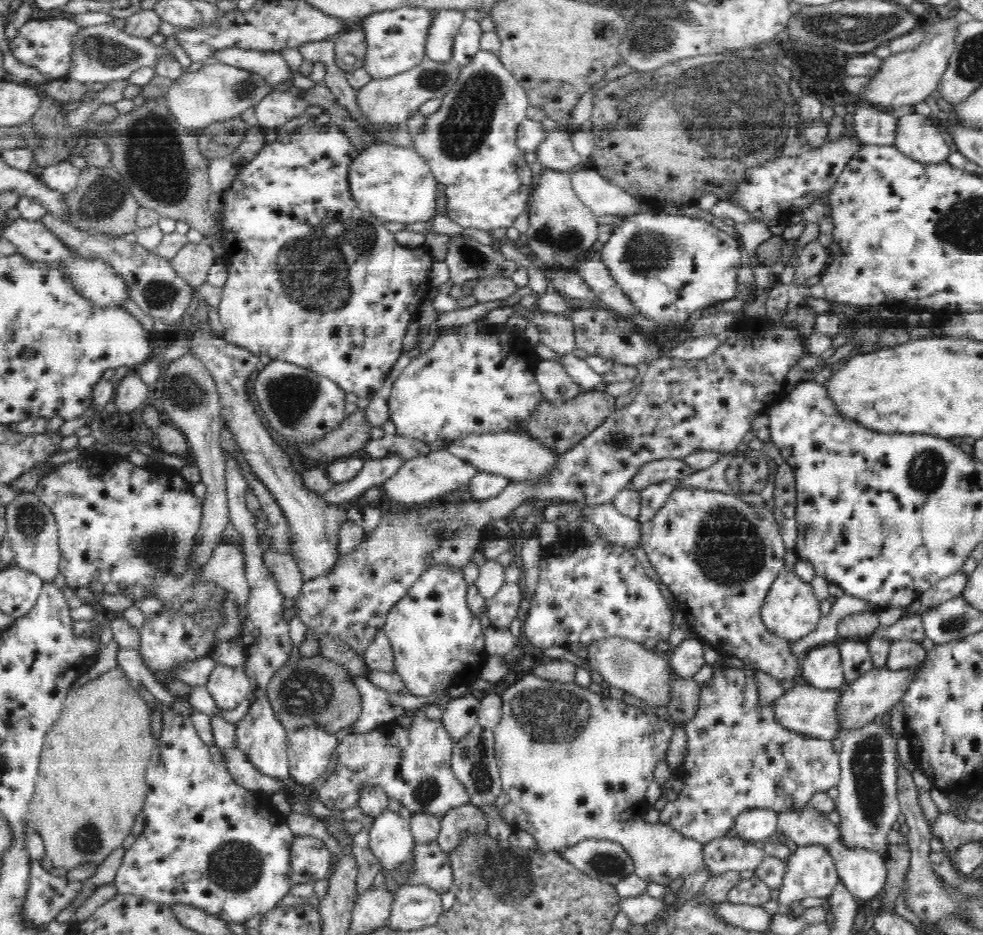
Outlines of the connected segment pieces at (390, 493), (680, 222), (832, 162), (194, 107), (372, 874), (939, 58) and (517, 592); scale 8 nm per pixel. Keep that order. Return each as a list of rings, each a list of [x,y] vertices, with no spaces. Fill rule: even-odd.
[[[444,448],[408,459],[394,476],[382,484],[382,488],[391,501],[406,504],[423,503],[426,500],[443,496],[446,492],[456,490],[462,484],[468,484],[478,472],[480,470],[472,463],[454,456],[448,452],[447,448]]]
[[[655,212],[632,215],[613,228],[609,240],[600,249],[601,262],[604,262],[623,293],[639,310],[639,314],[651,322],[663,326],[684,323],[694,310],[702,308],[702,304],[708,308],[736,296],[736,274],[740,268],[741,247],[737,239],[702,219],[664,212],[658,215]]]
[[[804,136],[796,140],[788,140],[782,148],[780,156],[770,164],[756,164],[744,172],[745,178],[739,185],[738,192],[732,196],[734,204],[750,210],[756,220],[780,220],[792,207],[808,208],[818,196],[826,196],[832,192],[840,173],[844,172],[850,158],[862,148],[862,144],[854,138],[840,138],[834,142],[826,142],[821,148],[812,148]]]
[[[217,63],[203,65],[196,71],[183,72],[173,80],[164,97],[177,125],[200,136],[206,126],[240,116],[273,90],[274,87],[258,73]]]
[[[365,828],[353,835],[354,838],[354,857],[359,869],[356,878],[355,900],[360,898],[360,894],[372,888],[376,875],[381,873],[381,864],[374,856],[369,847],[369,833]]]
[[[953,17],[930,22],[928,32],[924,34],[920,46],[904,52],[891,52],[881,59],[883,63],[872,76],[869,76],[864,92],[858,95],[859,100],[870,102],[881,109],[888,106],[916,105],[918,102],[926,101],[930,95],[936,93],[939,80],[948,66],[955,47],[954,35],[958,25],[954,23]]]
[[[505,582],[498,593],[486,601],[491,626],[509,629],[514,617],[524,610],[525,599],[526,594],[519,583]]]

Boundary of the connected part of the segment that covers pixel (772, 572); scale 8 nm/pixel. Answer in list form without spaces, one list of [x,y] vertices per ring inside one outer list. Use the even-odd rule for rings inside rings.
[[[702,488],[693,489],[674,489],[671,495],[666,499],[662,508],[649,521],[641,524],[641,539],[646,555],[649,558],[650,564],[654,566],[654,570],[659,576],[659,580],[668,586],[668,590],[674,595],[677,611],[684,615],[690,631],[694,632],[696,640],[704,644],[708,643],[719,654],[728,655],[740,659],[748,669],[754,671],[762,671],[779,682],[790,681],[796,678],[798,674],[798,658],[792,654],[789,642],[781,641],[780,638],[773,637],[768,630],[765,629],[764,622],[761,618],[761,609],[764,604],[764,599],[768,596],[772,584],[774,584],[779,574],[783,572],[784,568],[784,554],[786,546],[782,543],[782,527],[776,523],[773,512],[757,507],[756,505],[748,504],[745,498],[734,493],[723,493],[714,490],[706,490]]]

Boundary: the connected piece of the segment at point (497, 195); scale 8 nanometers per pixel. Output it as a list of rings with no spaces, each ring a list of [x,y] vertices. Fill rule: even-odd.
[[[479,50],[474,57],[471,58],[467,65],[460,68],[460,72],[457,76],[457,81],[454,83],[453,87],[441,98],[442,104],[437,108],[434,114],[430,114],[422,126],[422,130],[414,136],[414,148],[420,156],[422,156],[429,168],[432,169],[433,175],[436,181],[443,184],[443,214],[448,216],[450,220],[460,224],[464,228],[476,228],[476,230],[486,230],[490,231],[495,228],[508,228],[513,226],[515,218],[522,214],[526,210],[526,204],[529,197],[532,195],[532,170],[526,162],[526,156],[518,150],[516,145],[517,131],[519,125],[527,118],[526,110],[528,110],[528,95],[527,92],[520,86],[520,83],[516,80],[516,77],[512,76],[512,73],[506,69],[503,62],[497,53],[491,53],[484,50]]]

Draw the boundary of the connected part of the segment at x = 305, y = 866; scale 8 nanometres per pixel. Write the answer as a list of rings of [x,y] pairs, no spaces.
[[[294,835],[291,844],[292,885],[310,884],[327,879],[331,873],[334,855],[316,837]]]

